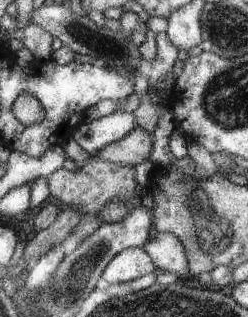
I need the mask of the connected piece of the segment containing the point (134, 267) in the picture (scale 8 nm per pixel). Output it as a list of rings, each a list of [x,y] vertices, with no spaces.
[[[143,247],[128,248],[117,254],[107,269],[104,270],[103,277],[107,283],[125,283],[144,276],[145,273],[153,272],[152,256]]]

